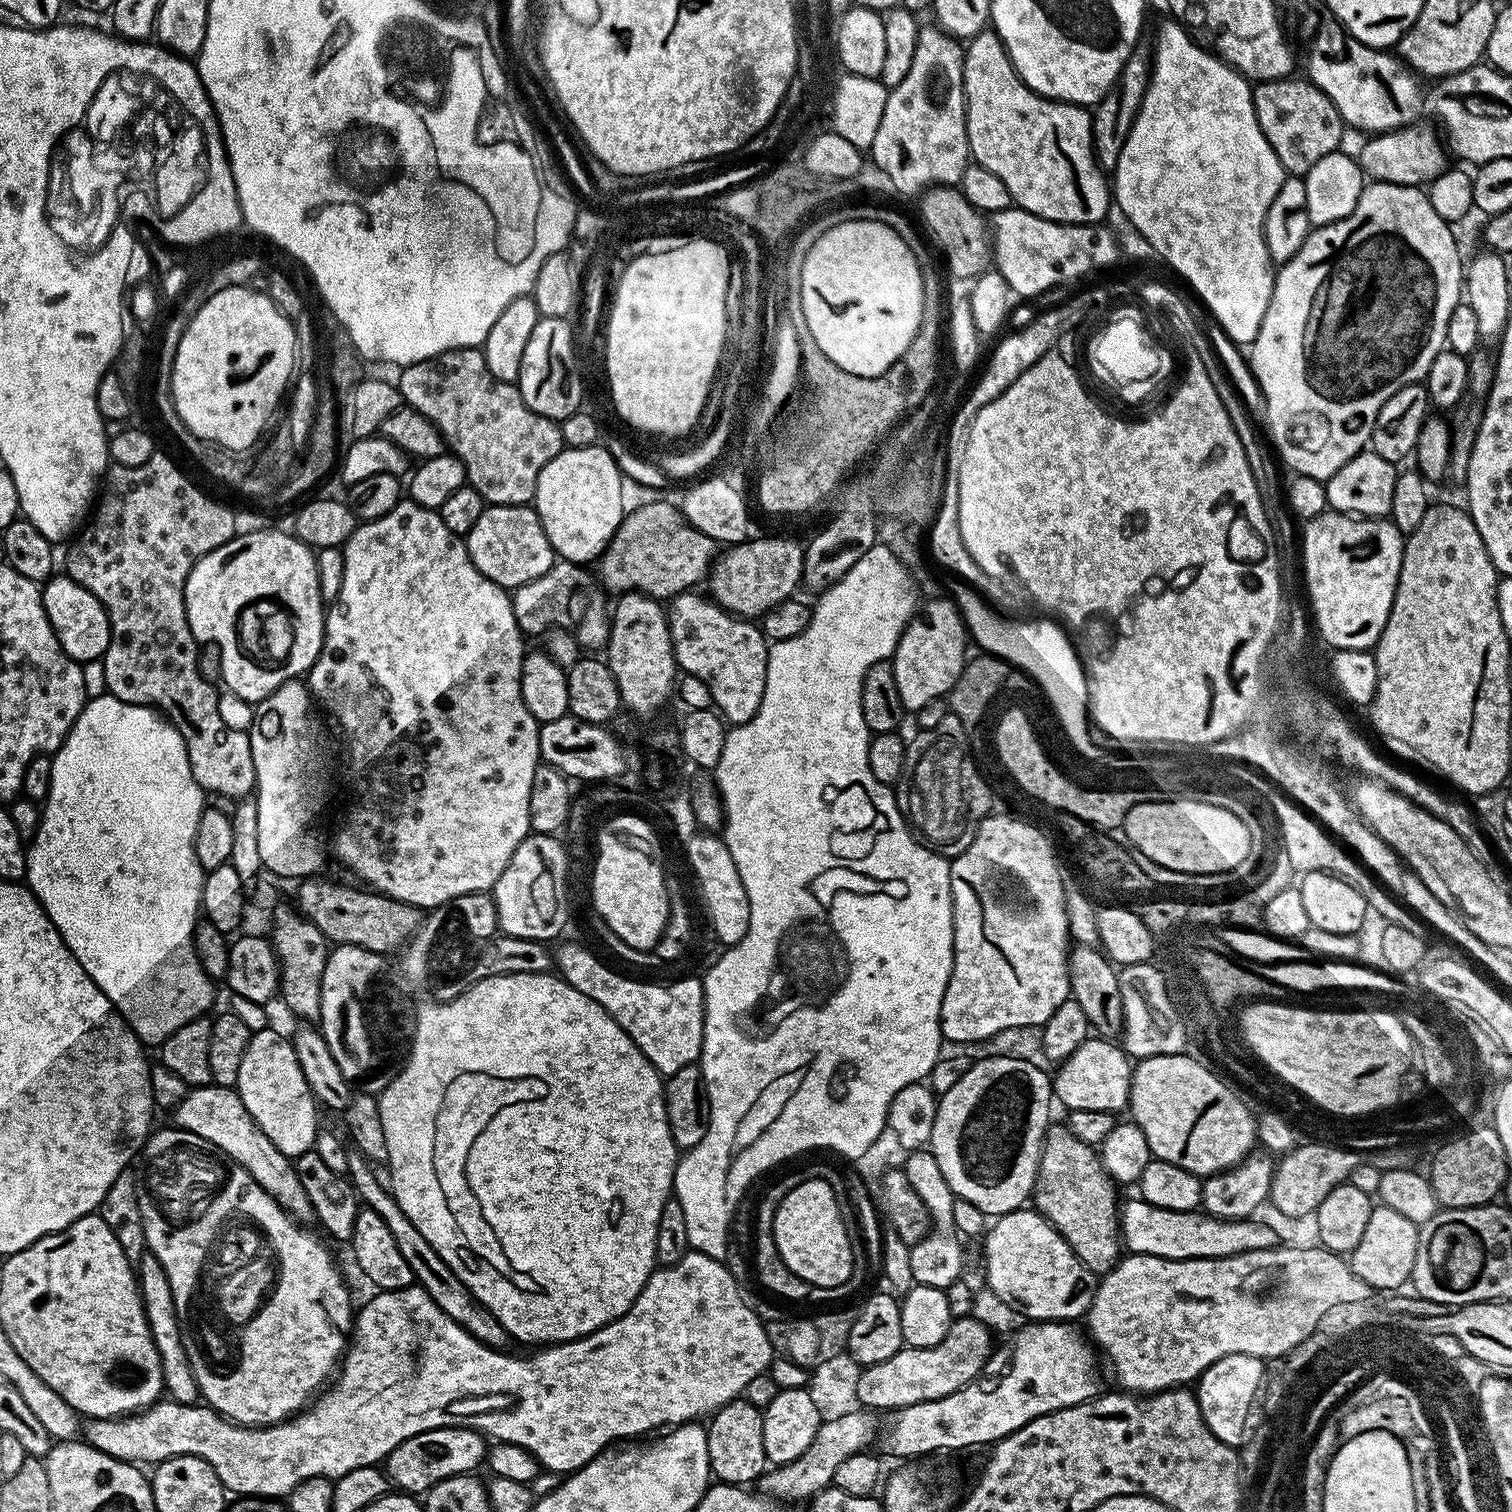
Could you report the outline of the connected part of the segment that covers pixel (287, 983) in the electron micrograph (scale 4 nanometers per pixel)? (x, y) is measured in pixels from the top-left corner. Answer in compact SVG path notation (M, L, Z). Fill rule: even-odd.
M280 902L272 914L272 928L270 939L272 948L276 951L276 958L280 962L280 987L279 999L284 999L284 1004L300 1019L300 1022L316 1022L320 1019L322 1010L322 974L326 970L326 962L330 951L330 941L314 926L314 922L307 916L301 916L291 903Z

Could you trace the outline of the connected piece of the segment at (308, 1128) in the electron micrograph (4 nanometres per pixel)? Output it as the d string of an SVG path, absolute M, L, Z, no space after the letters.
M272 1028L253 1031L246 1054L242 1054L242 1066L238 1066L235 1091L240 1093L240 1100L252 1120L264 1131L266 1138L278 1146L283 1156L301 1156L315 1145L318 1104L308 1089L302 1066L298 1066L294 1046L287 1035Z

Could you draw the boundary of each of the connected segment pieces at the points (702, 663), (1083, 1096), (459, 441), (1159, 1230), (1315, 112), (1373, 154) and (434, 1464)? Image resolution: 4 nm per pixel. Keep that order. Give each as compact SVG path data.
M696 590L681 592L679 596L671 597L666 608L676 667L681 673L702 678L702 682L710 686L712 703L729 725L745 724L754 718L754 714L758 714L758 706L762 706L762 694L766 690L769 641L757 625L756 628L752 625L755 623L751 619L734 616L715 600L707 595L699 596L698 593Z
M1089 1038L1057 1068L1060 1069L1056 1076L1054 1072L1054 1096L1059 1103L1061 1100L1065 1104L1065 1109L1073 1112L1102 1110L1120 1114L1120 1111L1128 1108L1133 1065L1119 1043L1108 1038Z
M452 348L429 360L401 367L399 372L401 401L434 422L442 434L447 451L462 462L467 483L478 490L478 494L482 494L485 505L528 506L535 501L538 474L542 474L546 462L553 460L566 447L557 421L532 412L516 384L494 378L480 348Z
M1143 1198L1123 1201L1118 1212L1122 1244L1137 1256L1157 1256L1167 1260L1201 1260L1242 1254L1250 1250L1266 1250L1277 1243L1268 1224L1255 1224L1255 1219L1220 1220L1203 1210L1183 1212L1154 1206Z
M1285 78L1282 80L1262 80L1252 89L1252 101L1254 102L1254 114L1258 118L1258 126L1262 134L1266 134L1266 142L1278 154L1278 162L1282 162L1285 173L1306 174L1314 166L1314 162L1326 158L1326 154L1337 151L1341 147L1340 139L1346 133L1346 125L1334 102L1318 86L1314 86L1307 78Z
M1401 126L1391 132L1382 132L1365 139L1368 141L1361 146L1360 152L1358 151L1358 163L1365 177L1369 181L1381 184L1420 186L1425 182L1431 182L1446 168L1446 163L1444 164L1446 148L1437 129L1433 128Z
M435 1428L429 1432L418 1434L406 1442L402 1442L386 1457L386 1475L393 1485L396 1484L401 1493L424 1494L429 1488L434 1487L451 1476L463 1476L475 1473L479 1464L483 1465L486 1460L485 1437L481 1433L474 1432L470 1428Z

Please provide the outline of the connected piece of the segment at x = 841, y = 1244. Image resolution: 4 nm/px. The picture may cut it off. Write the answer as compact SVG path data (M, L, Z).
M815 1178L801 1179L776 1208L773 1215L773 1240L782 1262L800 1279L804 1279L813 1289L837 1288L846 1282L852 1273L852 1243L846 1234L842 1214L838 1210L838 1198L825 1180Z

